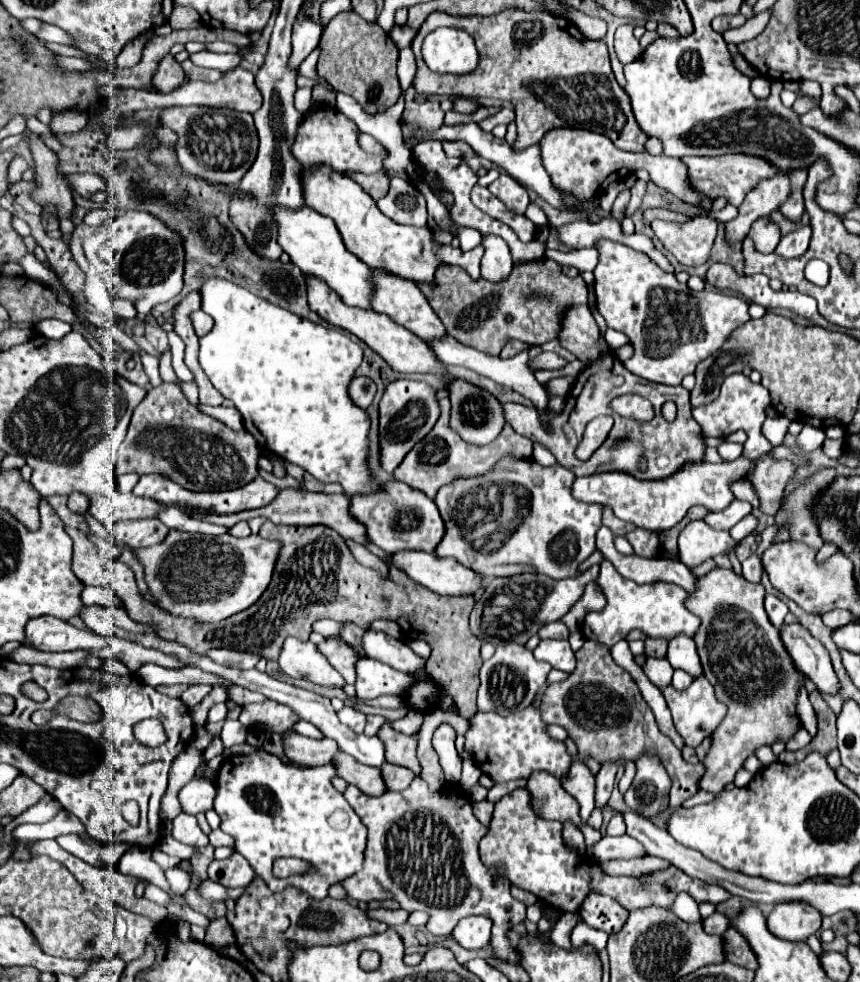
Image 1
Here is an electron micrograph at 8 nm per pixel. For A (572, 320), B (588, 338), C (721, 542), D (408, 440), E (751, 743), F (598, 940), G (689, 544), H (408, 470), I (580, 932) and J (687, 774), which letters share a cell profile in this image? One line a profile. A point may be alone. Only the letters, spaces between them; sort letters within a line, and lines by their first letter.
A B
C G
D
E
F I
H
J

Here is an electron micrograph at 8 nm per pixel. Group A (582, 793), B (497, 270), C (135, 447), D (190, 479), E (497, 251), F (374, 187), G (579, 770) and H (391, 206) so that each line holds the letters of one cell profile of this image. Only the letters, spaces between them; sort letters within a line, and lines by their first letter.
A G
B E
C D
F
H

